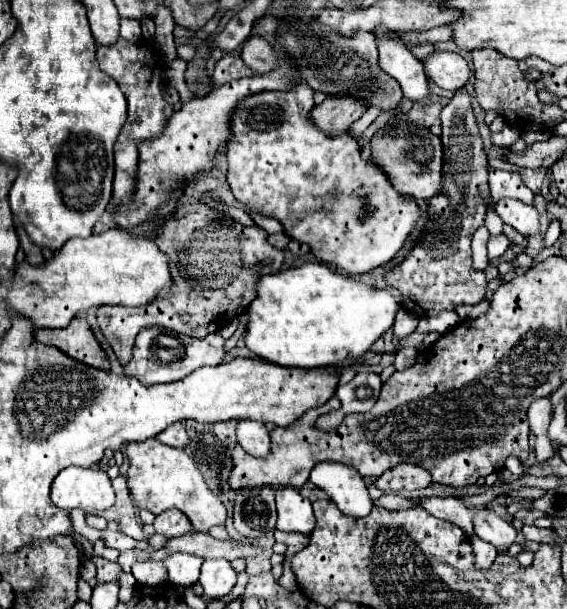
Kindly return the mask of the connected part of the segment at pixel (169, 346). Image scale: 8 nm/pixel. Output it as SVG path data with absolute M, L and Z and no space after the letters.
M150 327L138 333L138 339L134 343L134 359L124 367L124 373L136 377L144 385L170 383L170 381L184 379L186 375L190 375L200 367L208 367L208 365L214 367L218 363L224 363L226 353L228 349L218 333L210 333L204 339L196 339L188 335L170 335L164 329Z

